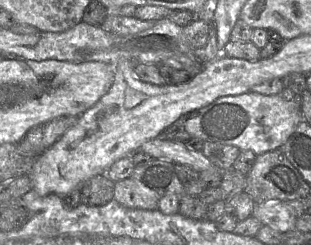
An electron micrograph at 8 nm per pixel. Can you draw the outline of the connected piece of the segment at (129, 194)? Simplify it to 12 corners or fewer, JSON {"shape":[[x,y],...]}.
{"shape":[[133,178],[115,183],[114,200],[158,210],[160,196]]}

